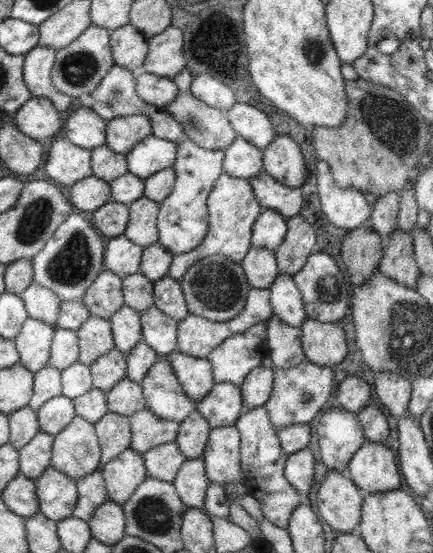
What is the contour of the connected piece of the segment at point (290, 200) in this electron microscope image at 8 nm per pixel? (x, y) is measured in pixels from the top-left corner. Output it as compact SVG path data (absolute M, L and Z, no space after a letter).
M264 171L247 181L250 183L254 199L262 210L275 210L284 219L299 214L302 207L300 189L282 186L282 183L276 182Z

